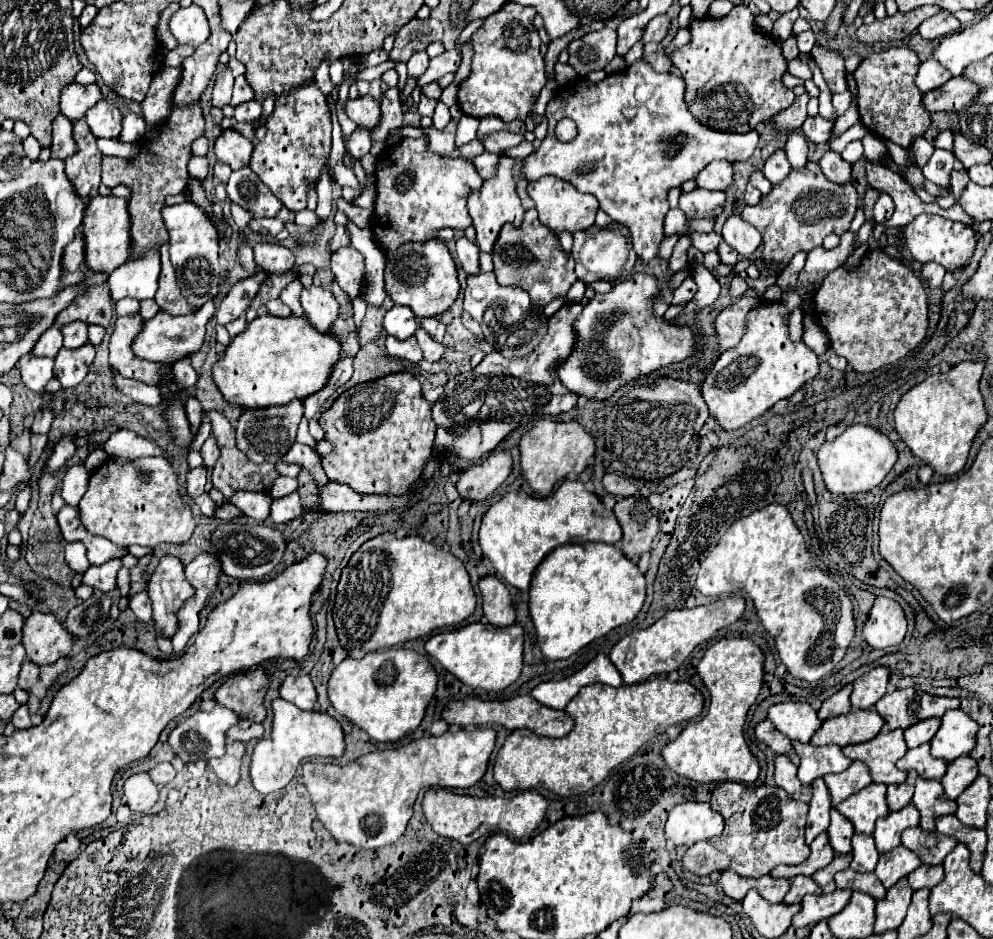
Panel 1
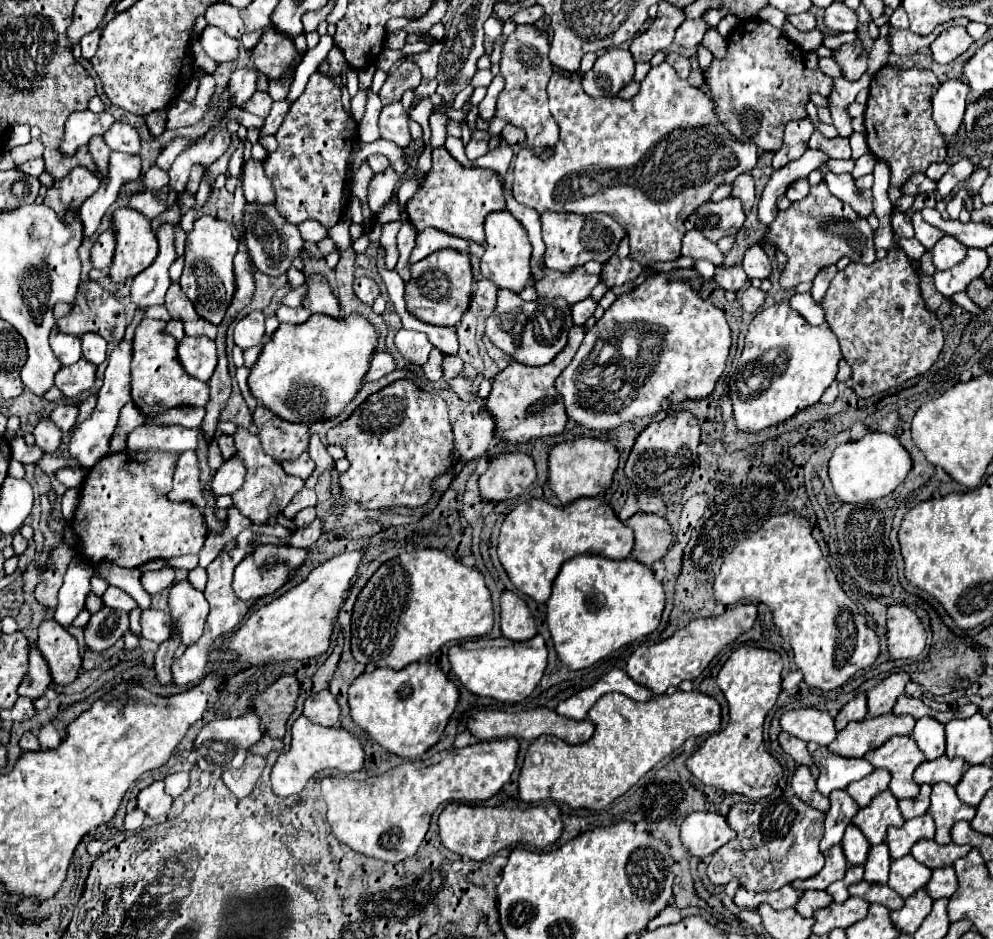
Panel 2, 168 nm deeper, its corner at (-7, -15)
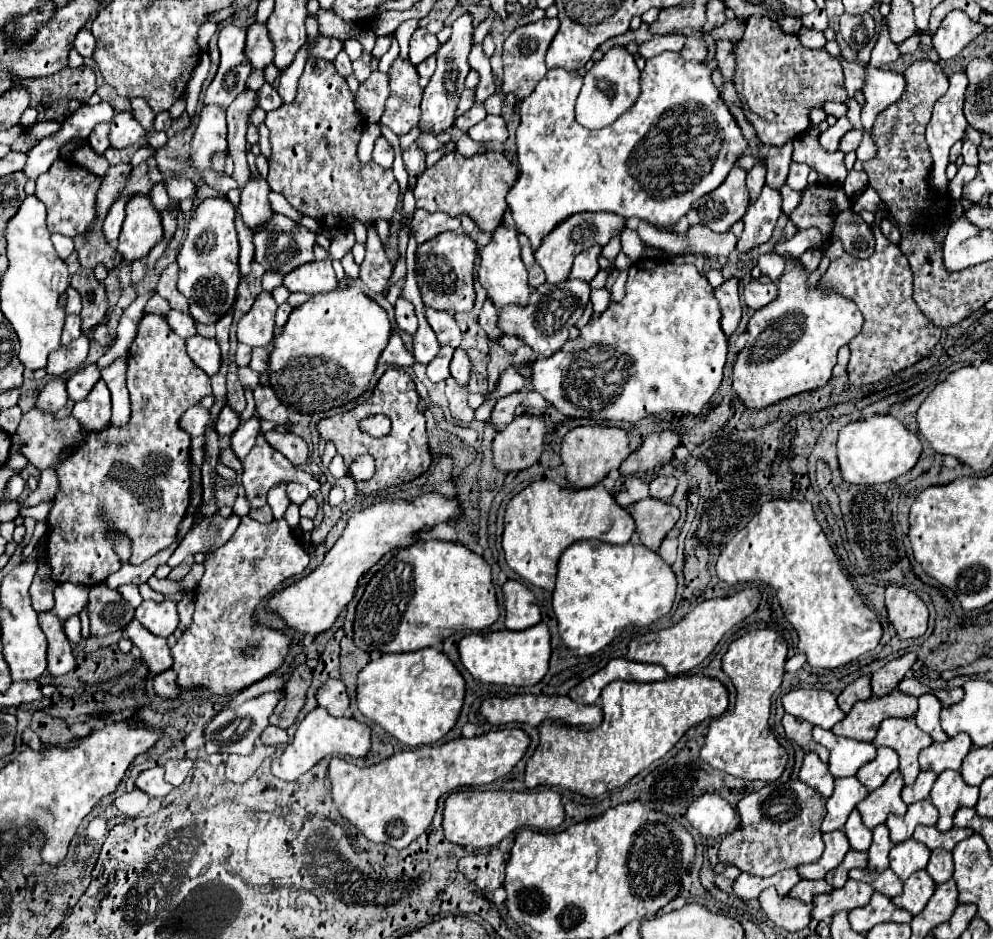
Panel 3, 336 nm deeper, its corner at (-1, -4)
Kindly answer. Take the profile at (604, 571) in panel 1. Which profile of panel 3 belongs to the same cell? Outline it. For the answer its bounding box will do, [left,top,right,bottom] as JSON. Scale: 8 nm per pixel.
[553,541,677,655]

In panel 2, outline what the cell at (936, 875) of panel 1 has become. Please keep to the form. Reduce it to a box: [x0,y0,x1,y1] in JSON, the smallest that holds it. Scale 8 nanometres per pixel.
[927,866,957,900]

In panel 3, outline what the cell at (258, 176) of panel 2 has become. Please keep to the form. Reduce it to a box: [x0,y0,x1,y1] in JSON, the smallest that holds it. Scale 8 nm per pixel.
[237,175,273,229]

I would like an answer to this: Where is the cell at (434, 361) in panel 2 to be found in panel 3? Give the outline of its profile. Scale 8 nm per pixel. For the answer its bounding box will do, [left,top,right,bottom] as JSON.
[427,345,453,383]

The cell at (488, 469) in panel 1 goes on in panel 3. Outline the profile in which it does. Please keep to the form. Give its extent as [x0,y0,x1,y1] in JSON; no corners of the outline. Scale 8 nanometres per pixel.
[491,417,545,473]

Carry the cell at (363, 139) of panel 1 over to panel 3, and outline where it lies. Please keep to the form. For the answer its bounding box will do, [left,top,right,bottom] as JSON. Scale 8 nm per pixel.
[373,135,393,169]

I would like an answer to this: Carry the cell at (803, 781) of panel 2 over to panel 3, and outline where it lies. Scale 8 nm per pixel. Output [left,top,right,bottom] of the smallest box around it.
[798,753,833,799]

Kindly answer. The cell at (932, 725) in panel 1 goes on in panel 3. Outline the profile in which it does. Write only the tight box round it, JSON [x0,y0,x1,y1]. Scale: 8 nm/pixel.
[915,693,945,743]

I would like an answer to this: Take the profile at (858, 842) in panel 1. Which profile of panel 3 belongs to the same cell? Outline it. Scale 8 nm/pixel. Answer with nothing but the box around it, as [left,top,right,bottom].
[869,825,893,871]

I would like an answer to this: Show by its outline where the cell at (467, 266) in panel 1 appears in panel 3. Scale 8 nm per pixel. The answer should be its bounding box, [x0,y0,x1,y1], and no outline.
[479,297,503,339]

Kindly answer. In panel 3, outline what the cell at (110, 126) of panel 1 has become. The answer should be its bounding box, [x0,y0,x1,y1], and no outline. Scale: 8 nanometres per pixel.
[109,113,145,149]

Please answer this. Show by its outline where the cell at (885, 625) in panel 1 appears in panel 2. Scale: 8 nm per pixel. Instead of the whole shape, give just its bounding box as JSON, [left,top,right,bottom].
[887,606,927,658]

